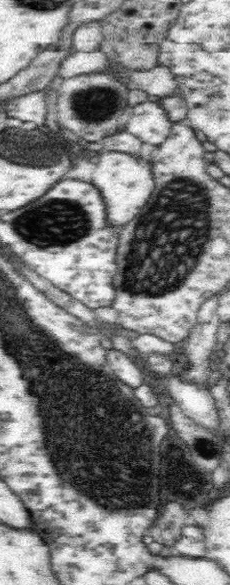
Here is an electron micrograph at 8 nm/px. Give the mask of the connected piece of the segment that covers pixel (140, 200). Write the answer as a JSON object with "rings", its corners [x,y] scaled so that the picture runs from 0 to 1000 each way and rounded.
{"rings":[[[443,260],[426,270],[387,313],[430,330],[430,338],[448,345],[443,374],[452,374],[452,385],[487,395],[500,391],[517,395],[543,381],[561,381],[578,374],[578,368],[657,337],[665,315],[648,297],[648,279],[617,272],[587,274],[587,268],[543,267],[543,263],[513,260]]]}

